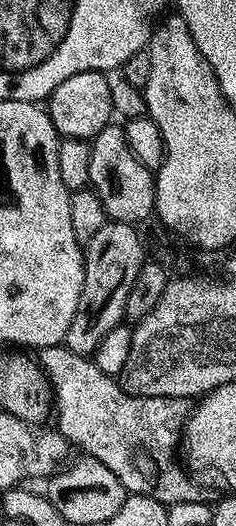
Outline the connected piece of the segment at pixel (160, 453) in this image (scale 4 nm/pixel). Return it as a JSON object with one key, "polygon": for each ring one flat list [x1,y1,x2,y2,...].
{"polygon":[[66,344,44,346,38,351,37,362,42,367,47,381,51,383,53,395,54,425,72,447,80,446,82,453,96,458,127,490,128,495,140,494,163,503,168,508,179,506,182,502,199,502,203,490,194,486,183,475,175,450,180,449,183,423,187,421,193,406,186,398,139,398,124,390,112,375,101,372,90,358,73,352]]}

